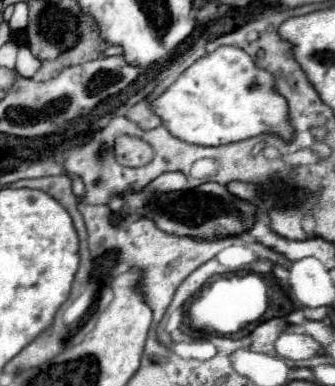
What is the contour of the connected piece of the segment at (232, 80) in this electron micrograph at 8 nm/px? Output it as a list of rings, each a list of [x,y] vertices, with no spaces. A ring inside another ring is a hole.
[[[219,47],[197,59],[153,101],[153,109],[175,137],[201,147],[229,145],[263,133],[279,135],[283,141],[291,141],[295,135],[287,99],[277,91],[277,77],[257,67],[239,47]]]

